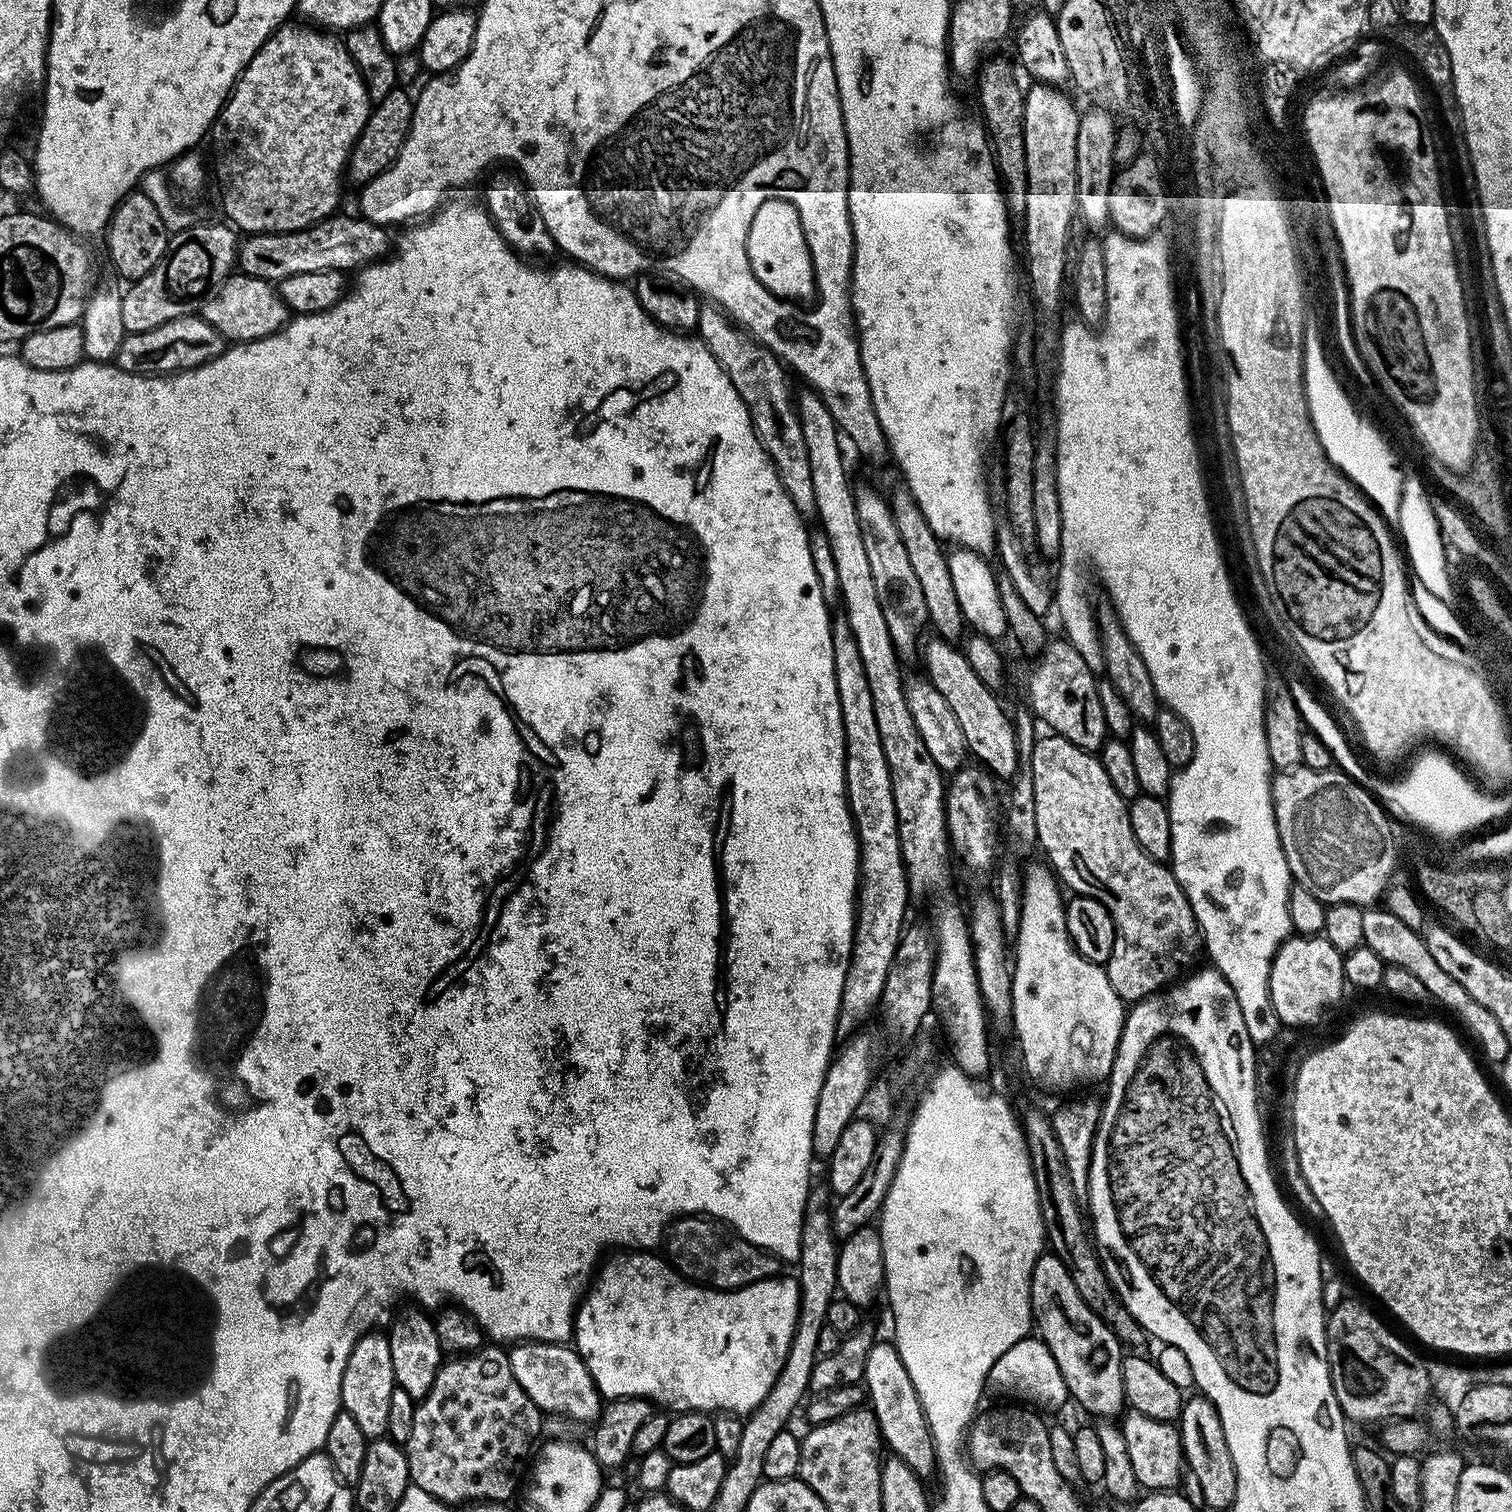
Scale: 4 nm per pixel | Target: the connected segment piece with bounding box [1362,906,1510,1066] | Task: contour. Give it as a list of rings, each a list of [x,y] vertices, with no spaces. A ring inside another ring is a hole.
[[[1369,906],[1362,914],[1362,938],[1363,947],[1374,950],[1374,954],[1378,954],[1378,958],[1382,958],[1385,965],[1393,964],[1402,966],[1402,970],[1410,970],[1422,981],[1422,986],[1426,986],[1429,997],[1433,1001],[1436,999],[1442,1007],[1456,1012],[1457,1018],[1472,1031],[1473,1038],[1484,1047],[1484,1056],[1488,1060],[1493,1060],[1493,1065],[1499,1066],[1509,1056],[1510,1041],[1506,1038],[1506,1034],[1502,1034],[1502,1026],[1498,1026],[1498,1018],[1494,1018],[1494,1014],[1490,1014],[1490,1010],[1482,1006],[1482,1002],[1470,998],[1464,987],[1454,982],[1454,978],[1450,978],[1450,974],[1446,974],[1446,970],[1442,970],[1438,962],[1434,962],[1420,932],[1410,930],[1406,922],[1394,918],[1394,914],[1390,914],[1387,908]]]

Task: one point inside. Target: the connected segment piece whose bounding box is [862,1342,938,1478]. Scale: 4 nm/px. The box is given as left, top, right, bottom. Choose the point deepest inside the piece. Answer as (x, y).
(904, 1429)

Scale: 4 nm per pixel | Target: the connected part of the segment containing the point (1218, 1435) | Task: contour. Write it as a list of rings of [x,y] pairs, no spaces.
[[[1203,1394],[1195,1395],[1185,1399],[1178,1421],[1184,1462],[1190,1475],[1198,1478],[1207,1507],[1228,1510],[1238,1494],[1238,1474],[1234,1470],[1234,1458],[1230,1458],[1230,1446],[1226,1446],[1226,1430],[1222,1430],[1222,1418],[1218,1418],[1218,1410]]]

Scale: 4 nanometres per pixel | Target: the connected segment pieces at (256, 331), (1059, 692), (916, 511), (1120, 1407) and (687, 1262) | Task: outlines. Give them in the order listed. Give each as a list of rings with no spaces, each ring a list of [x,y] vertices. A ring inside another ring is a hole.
[[[241,271],[227,276],[204,299],[198,315],[210,322],[210,326],[214,326],[214,330],[218,330],[218,334],[222,334],[225,341],[238,344],[266,338],[283,328],[290,319],[286,302],[282,302],[277,285],[273,281],[247,276]]]
[[[1064,638],[1049,642],[1031,666],[1028,704],[1036,711],[1037,718],[1045,720],[1055,735],[1065,736],[1070,742],[1074,742],[1074,746],[1093,754],[1099,753],[1100,747],[1110,735],[1106,718],[1103,717],[1102,703],[1098,698],[1098,680],[1094,669],[1086,666],[1082,654],[1078,654],[1076,647]]]
[[[900,486],[900,489],[890,496],[890,505],[900,531],[900,537],[906,546],[906,554],[910,558],[910,566],[914,568],[914,574],[918,576],[918,582],[922,586],[922,594],[926,598],[930,628],[936,631],[933,633],[941,640],[959,641],[965,635],[966,625],[962,610],[958,606],[958,597],[954,595],[954,584],[950,582],[945,549],[940,549],[942,547],[941,541],[930,530],[922,510],[916,504],[916,499],[907,487]]]
[[[1051,1250],[1040,1255],[1032,1268],[1030,1298],[1035,1331],[1050,1354],[1054,1354],[1058,1370],[1066,1378],[1069,1397],[1077,1400],[1090,1415],[1100,1416],[1096,1418],[1119,1417],[1126,1408],[1122,1384],[1125,1353],[1120,1339],[1105,1326],[1101,1316],[1086,1306],[1082,1294],[1078,1294],[1078,1286],[1074,1286],[1074,1278],[1070,1278],[1070,1270]]]
[[[688,1214],[677,1219],[667,1244],[667,1259],[685,1280],[717,1290],[745,1288],[748,1284],[758,1283],[759,1280],[773,1279],[782,1267],[779,1256],[773,1256],[771,1252],[754,1246],[723,1220],[703,1214]]]

